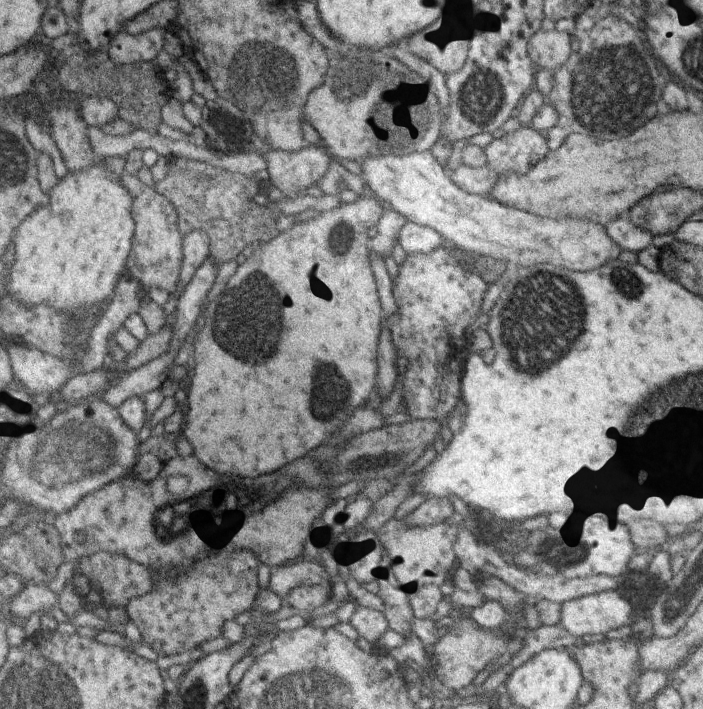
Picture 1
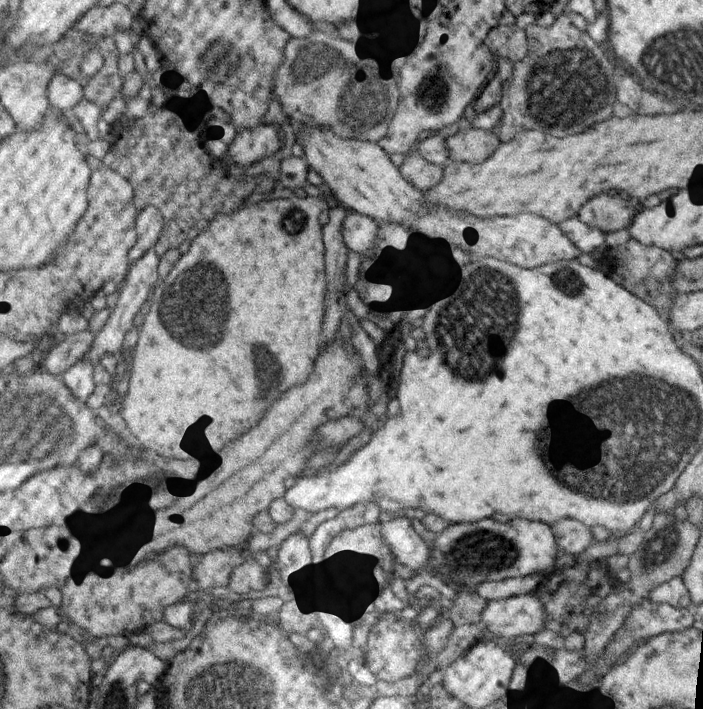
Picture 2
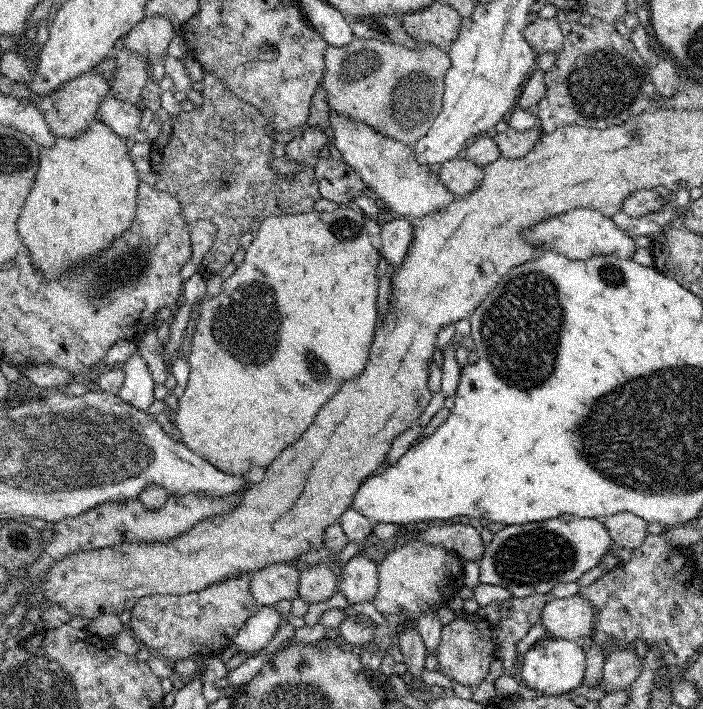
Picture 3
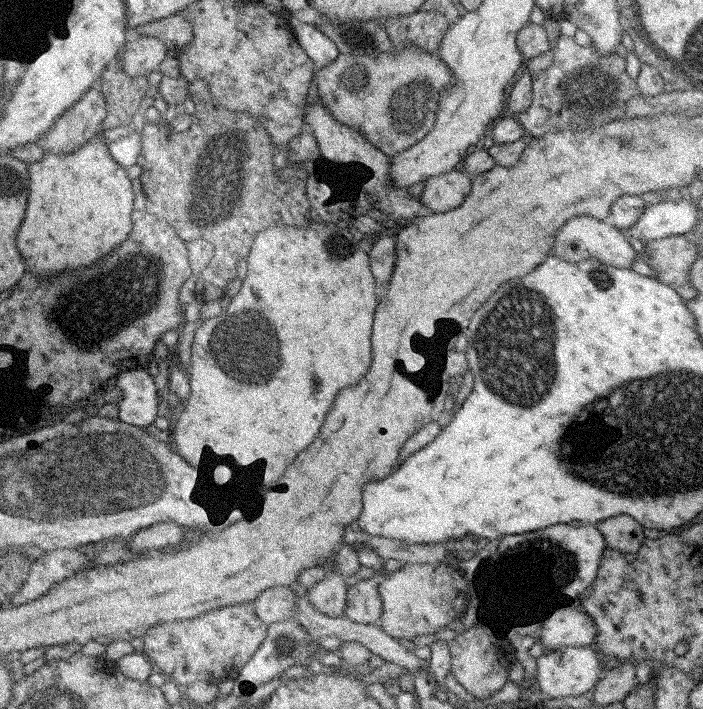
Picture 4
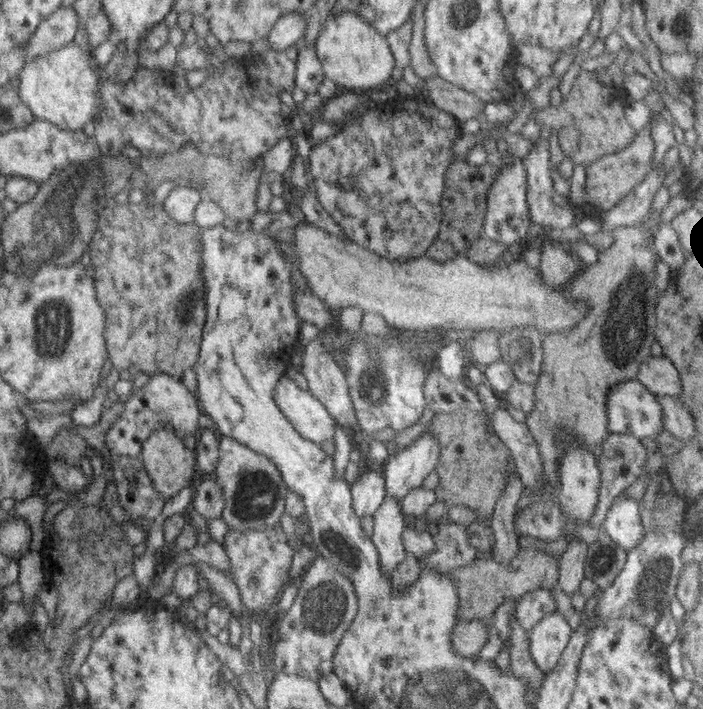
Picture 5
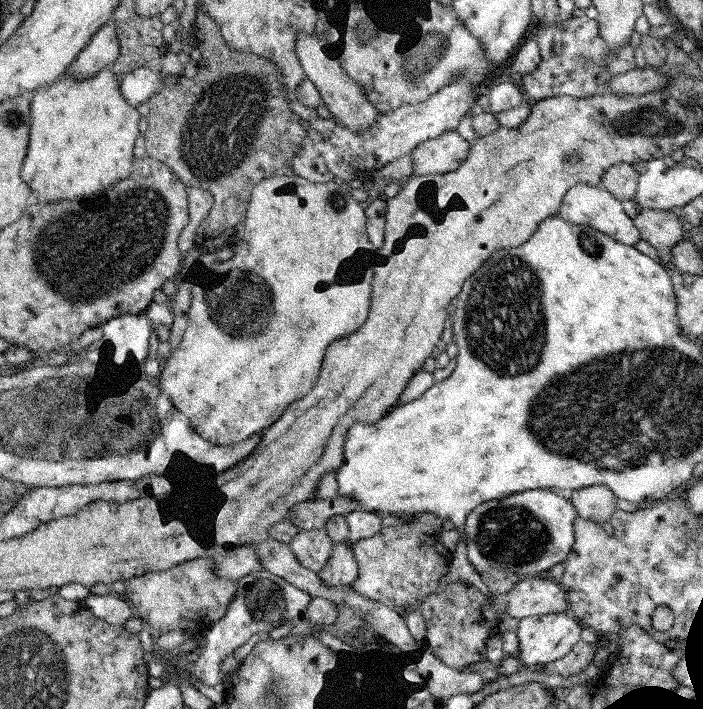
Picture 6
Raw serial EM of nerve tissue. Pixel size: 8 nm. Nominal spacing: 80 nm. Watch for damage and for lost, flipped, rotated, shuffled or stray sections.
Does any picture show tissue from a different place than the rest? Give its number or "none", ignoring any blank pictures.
5

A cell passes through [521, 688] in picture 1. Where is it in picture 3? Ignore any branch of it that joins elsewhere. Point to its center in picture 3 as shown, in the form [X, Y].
[554, 667]

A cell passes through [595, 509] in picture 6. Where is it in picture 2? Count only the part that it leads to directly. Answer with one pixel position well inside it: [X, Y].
[575, 538]

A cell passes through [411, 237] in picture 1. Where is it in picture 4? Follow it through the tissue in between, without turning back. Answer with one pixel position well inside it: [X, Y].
[383, 255]

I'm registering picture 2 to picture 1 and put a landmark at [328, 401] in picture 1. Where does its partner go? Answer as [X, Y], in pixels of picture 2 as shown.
[270, 390]

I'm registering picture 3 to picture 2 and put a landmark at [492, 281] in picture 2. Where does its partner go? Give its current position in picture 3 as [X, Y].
[544, 282]

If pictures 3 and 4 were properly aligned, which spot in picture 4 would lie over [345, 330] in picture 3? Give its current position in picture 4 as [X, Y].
[345, 348]

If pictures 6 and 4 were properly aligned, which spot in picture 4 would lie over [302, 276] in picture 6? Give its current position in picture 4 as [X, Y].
[304, 320]

